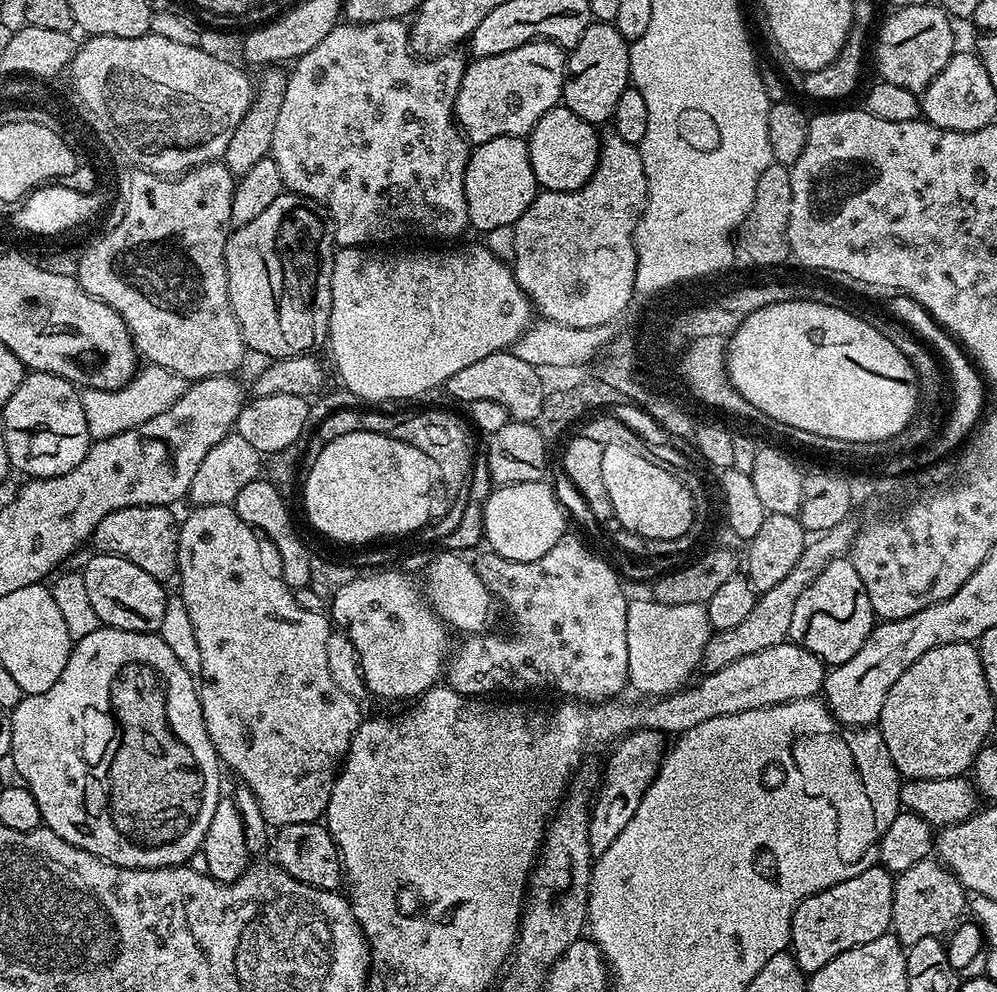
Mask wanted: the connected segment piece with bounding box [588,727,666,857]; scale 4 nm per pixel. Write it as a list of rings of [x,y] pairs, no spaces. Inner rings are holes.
[[[638,728],[628,733],[615,745],[616,748],[608,756],[608,765],[604,768],[604,780],[599,781],[598,791],[590,805],[588,818],[588,837],[590,838],[590,850],[593,857],[606,854],[614,838],[626,830],[630,818],[634,818],[634,810],[638,810],[638,802],[642,802],[642,794],[654,782],[658,774],[660,764],[664,760],[666,751],[665,733],[657,728]]]

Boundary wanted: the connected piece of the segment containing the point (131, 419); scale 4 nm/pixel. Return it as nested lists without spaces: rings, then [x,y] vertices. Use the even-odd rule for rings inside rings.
[[[148,364],[141,367],[131,382],[114,390],[98,390],[97,388],[85,388],[80,392],[82,410],[86,410],[86,426],[89,437],[93,441],[105,440],[114,434],[122,434],[122,430],[130,430],[142,422],[146,422],[156,415],[162,414],[162,410],[170,410],[178,398],[189,388],[189,381],[183,376],[174,374],[157,364]]]

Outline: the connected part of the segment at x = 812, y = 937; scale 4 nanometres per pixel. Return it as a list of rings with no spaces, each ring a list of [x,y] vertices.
[[[873,866],[862,870],[862,874],[854,874],[854,878],[846,878],[846,882],[838,882],[838,886],[830,886],[803,900],[792,915],[790,941],[791,954],[800,969],[805,974],[817,972],[826,962],[838,958],[838,954],[889,935],[895,885],[893,873],[883,866]]]

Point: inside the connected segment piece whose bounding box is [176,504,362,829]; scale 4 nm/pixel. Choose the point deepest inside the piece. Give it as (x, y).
(275, 715)

